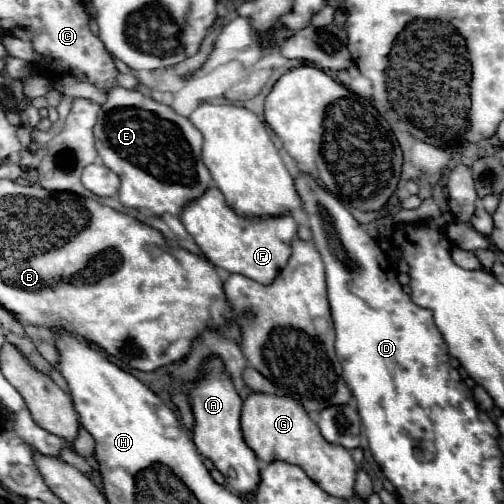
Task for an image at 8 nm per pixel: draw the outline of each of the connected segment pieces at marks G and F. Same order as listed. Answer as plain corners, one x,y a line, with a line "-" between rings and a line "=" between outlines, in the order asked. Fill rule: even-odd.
249,395
243,403
241,413
241,429
245,443
253,449
257,459
265,463
273,461
285,461
291,465
301,467
311,481
315,481
323,491
327,491
333,497
351,499
353,483
355,483
355,471
357,465
351,459
349,451
331,443
325,443
319,427
309,417
309,413
301,411
293,399
275,397
275,395
=
209,189
201,199
185,205
181,223
187,233
195,239
201,253
215,265
229,273
245,275
261,285
273,283
279,271
287,265
291,255
291,241
297,235
297,223
293,217
265,217
265,219
243,219
231,211
219,189

